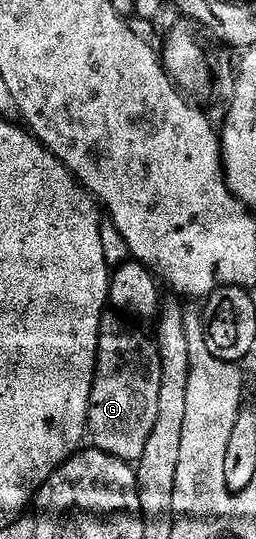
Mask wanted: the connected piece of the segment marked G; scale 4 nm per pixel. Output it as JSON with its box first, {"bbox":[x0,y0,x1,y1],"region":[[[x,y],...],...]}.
{"bbox":[88,313,162,464],"region":[[[105,313],[100,322],[98,333],[98,353],[96,354],[96,376],[92,382],[92,392],[88,402],[88,435],[91,446],[97,451],[104,451],[135,464],[150,441],[150,432],[154,421],[158,421],[158,393],[162,389],[162,361],[151,334],[143,335],[139,326],[133,325],[119,313]]]}

